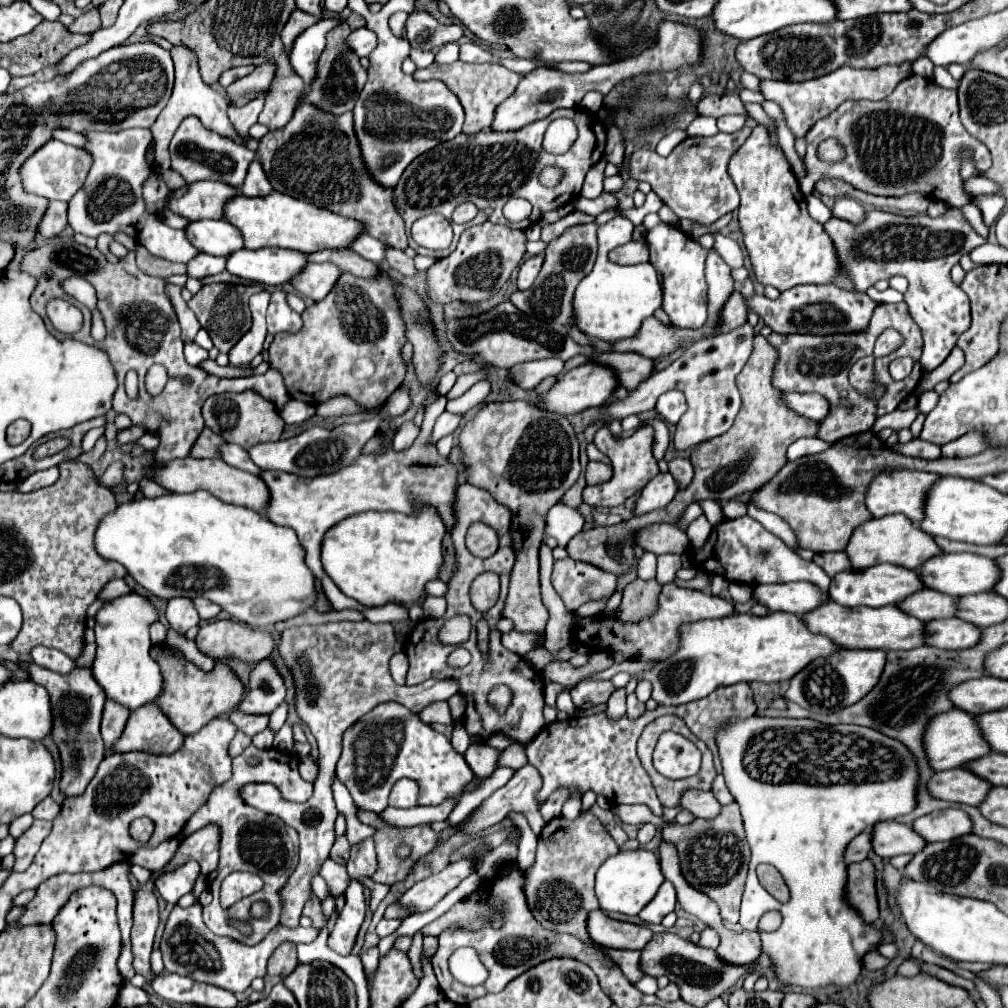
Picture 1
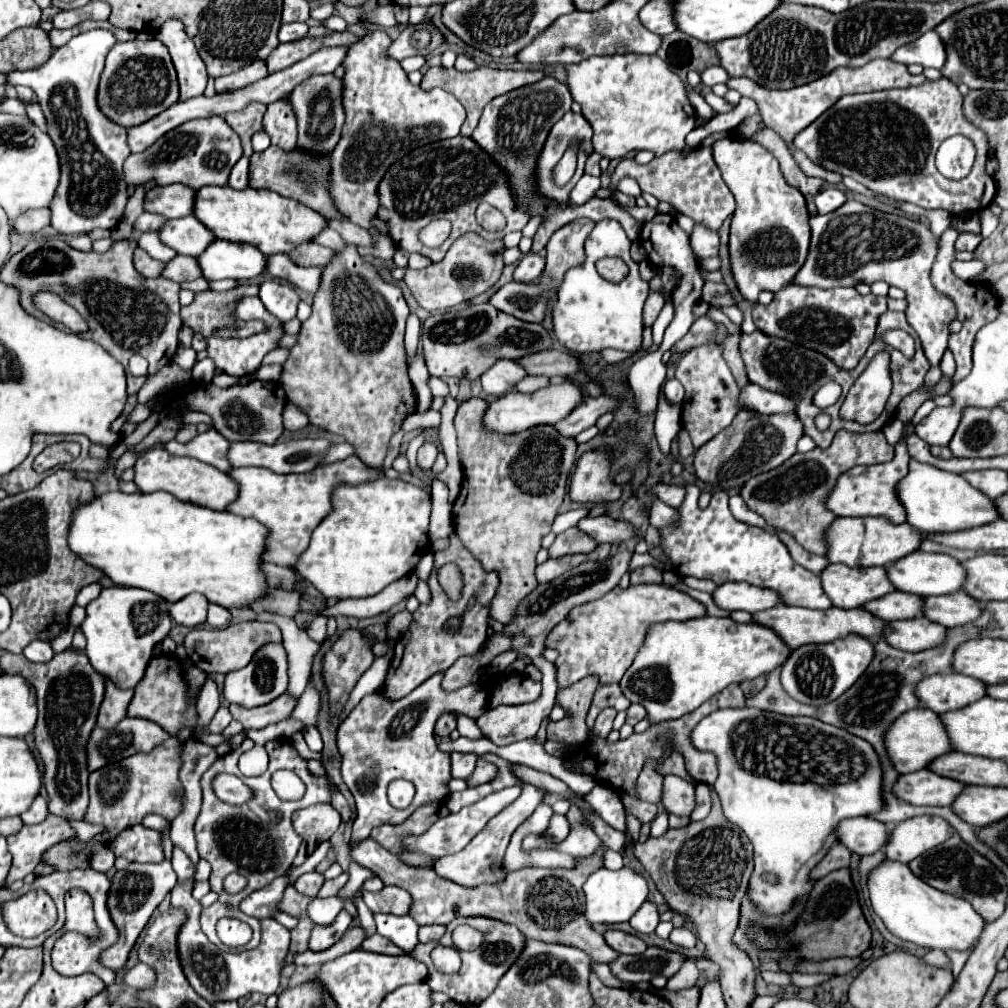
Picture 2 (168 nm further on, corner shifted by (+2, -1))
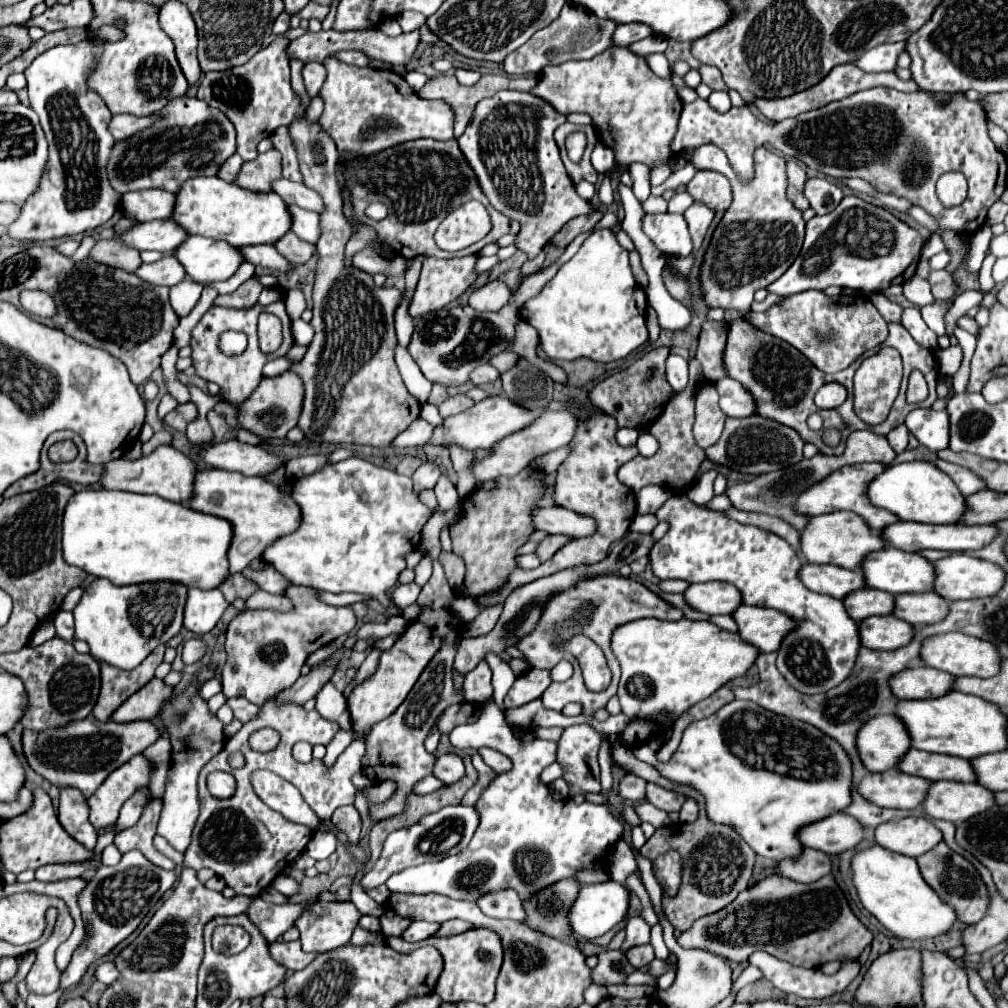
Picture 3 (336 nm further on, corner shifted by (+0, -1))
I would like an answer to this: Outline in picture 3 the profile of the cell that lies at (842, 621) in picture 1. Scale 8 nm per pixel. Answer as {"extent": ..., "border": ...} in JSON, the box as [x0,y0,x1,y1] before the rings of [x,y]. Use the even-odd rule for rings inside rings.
{"extent":[731,605,793,653],"border":[[[739,605],[731,617],[737,623],[739,637],[745,643],[757,647],[759,653],[777,651],[781,637],[793,629],[793,621],[775,609],[753,609],[751,605]]]}

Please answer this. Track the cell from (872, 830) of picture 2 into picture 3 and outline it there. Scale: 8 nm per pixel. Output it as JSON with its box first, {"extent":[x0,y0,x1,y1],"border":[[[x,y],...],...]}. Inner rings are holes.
{"extent":[797,813,863,855],"border":[[[833,813],[821,821],[801,827],[797,831],[797,839],[803,847],[821,849],[823,853],[835,855],[857,847],[863,839],[863,827],[845,813]]]}

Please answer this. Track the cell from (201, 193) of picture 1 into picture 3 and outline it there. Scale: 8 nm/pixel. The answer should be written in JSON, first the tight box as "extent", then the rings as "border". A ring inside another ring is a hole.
{"extent":[121,189,173,221],"border":[[[145,189],[145,191],[129,191],[121,195],[121,211],[125,217],[135,221],[155,221],[169,219],[173,211],[173,193],[165,193],[161,189]]]}

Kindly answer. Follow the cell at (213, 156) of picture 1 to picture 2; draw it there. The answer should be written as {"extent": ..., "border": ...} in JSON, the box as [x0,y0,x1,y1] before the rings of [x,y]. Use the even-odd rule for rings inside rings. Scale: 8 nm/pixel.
{"extent":[125,117,243,189],"border":[[[223,117],[193,119],[171,133],[165,133],[147,153],[131,153],[125,161],[129,185],[141,185],[147,179],[157,179],[159,185],[185,183],[195,189],[207,185],[227,185],[233,165],[241,159],[243,149],[237,133],[225,123]]]}

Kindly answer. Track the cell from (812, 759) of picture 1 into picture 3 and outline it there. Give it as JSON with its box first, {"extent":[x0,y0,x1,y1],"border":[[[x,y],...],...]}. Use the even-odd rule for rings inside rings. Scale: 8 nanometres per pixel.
{"extent":[633,699,851,861],"border":[[[735,699],[711,717],[693,721],[683,731],[681,745],[667,763],[659,761],[649,745],[641,745],[633,753],[639,761],[653,765],[665,779],[697,789],[705,797],[707,817],[713,823],[733,827],[755,853],[773,861],[797,857],[803,849],[797,845],[797,829],[807,821],[819,821],[845,809],[851,801],[851,763],[841,745],[811,725],[769,713],[751,701]]]}

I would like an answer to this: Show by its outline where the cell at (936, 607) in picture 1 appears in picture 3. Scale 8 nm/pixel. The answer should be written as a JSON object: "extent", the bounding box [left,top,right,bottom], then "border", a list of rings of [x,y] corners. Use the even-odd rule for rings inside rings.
{"extent":[843,589,893,621],"border":[[[857,589],[843,599],[843,605],[853,621],[863,621],[871,615],[889,615],[893,611],[893,595],[875,589]]]}

